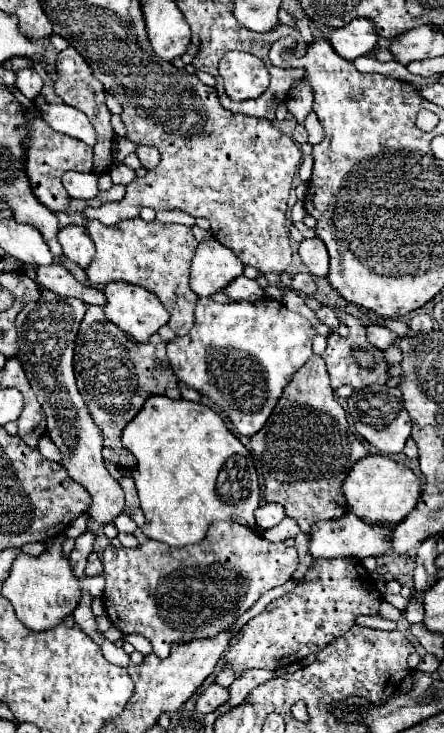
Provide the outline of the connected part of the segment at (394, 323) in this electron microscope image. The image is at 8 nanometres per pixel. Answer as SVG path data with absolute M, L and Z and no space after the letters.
M376 317L376 321L372 321L372 323L378 323L378 325L382 325L382 327L388 327L388 329L394 331L398 337L408 335L408 325L406 325L406 321L402 321L402 319L384 319L384 317Z

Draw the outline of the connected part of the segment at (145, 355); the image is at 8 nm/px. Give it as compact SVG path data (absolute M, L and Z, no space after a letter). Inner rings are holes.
M88 305L88 311L80 323L80 331L76 335L76 347L74 347L74 371L76 371L76 383L80 393L84 395L84 401L102 429L104 435L104 459L122 467L122 469L134 469L134 455L126 451L120 443L120 433L122 427L134 415L140 411L142 403L150 395L166 395L172 399L180 399L180 389L178 389L178 379L174 371L168 365L166 353L164 353L164 341L160 339L158 333L152 335L146 343L138 343L130 339L124 331L114 327L110 323L102 309L96 305ZM156 363L162 363L156 367Z

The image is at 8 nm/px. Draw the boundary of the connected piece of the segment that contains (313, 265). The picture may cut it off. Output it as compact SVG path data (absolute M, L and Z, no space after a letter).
M312 237L312 239L300 241L298 253L300 253L302 263L310 269L312 275L320 275L320 277L328 275L328 251L322 239Z

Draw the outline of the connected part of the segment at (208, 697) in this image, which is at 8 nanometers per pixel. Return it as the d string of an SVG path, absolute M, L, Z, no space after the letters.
M212 683L208 689L202 691L202 695L196 701L196 711L198 713L210 713L216 707L224 705L228 701L228 687Z

